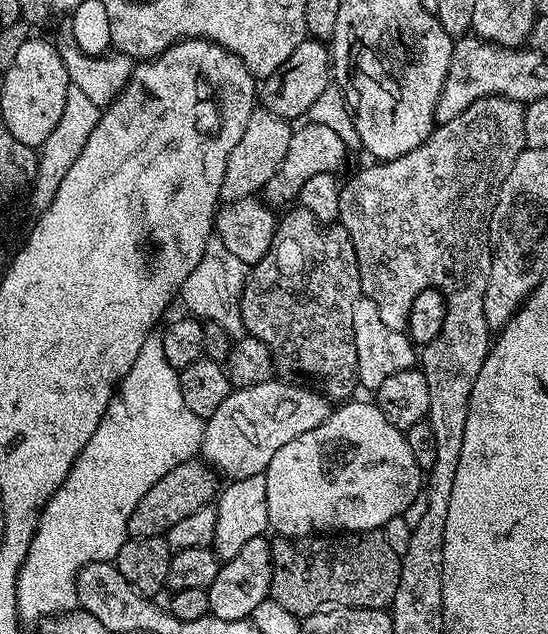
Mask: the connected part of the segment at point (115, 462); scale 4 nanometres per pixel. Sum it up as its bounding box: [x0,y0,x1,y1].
[16,336,204,618]

